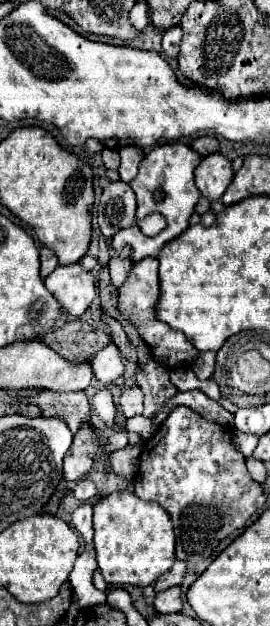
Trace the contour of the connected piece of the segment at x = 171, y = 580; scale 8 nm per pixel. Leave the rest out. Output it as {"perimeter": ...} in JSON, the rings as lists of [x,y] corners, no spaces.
{"perimeter":[[[176,560],[174,566],[172,566],[164,576],[160,576],[160,578],[156,580],[154,590],[156,590],[156,592],[162,592],[162,590],[166,590],[166,588],[178,586],[178,584],[182,582],[182,578],[184,578],[184,572],[186,572],[186,564],[180,562],[180,560]]]}

